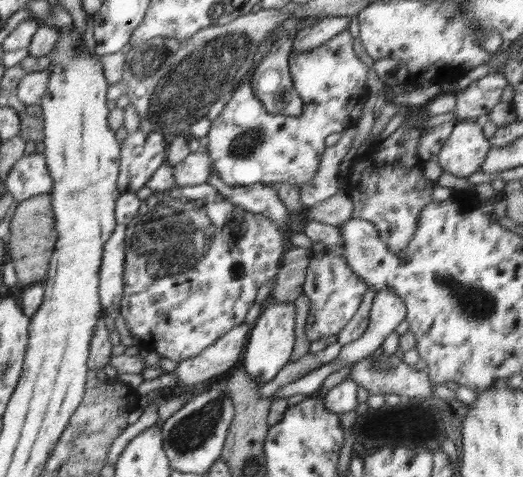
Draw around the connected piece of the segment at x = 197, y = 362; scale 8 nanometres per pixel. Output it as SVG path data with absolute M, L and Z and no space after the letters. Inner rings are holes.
M241 323L231 328L227 334L202 350L197 356L178 363L177 369L171 372L178 380L178 384L192 385L215 381L219 376L233 370L233 366L240 362L248 342L252 324Z

